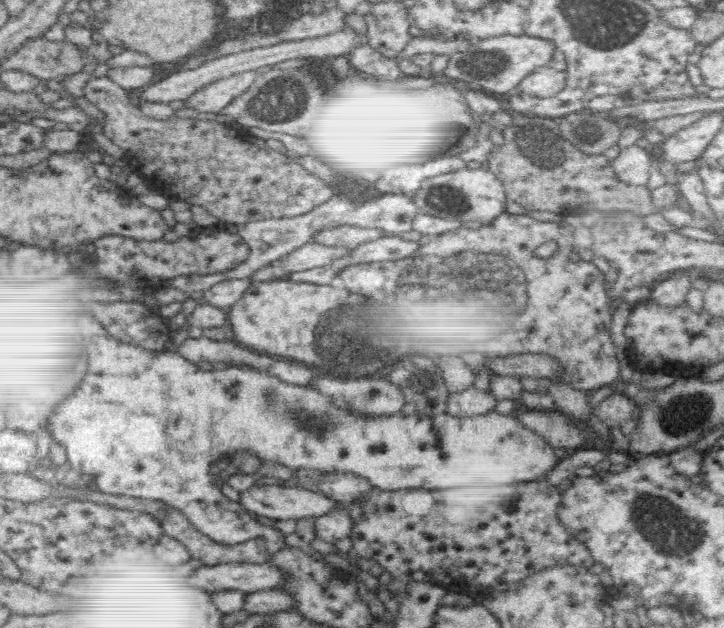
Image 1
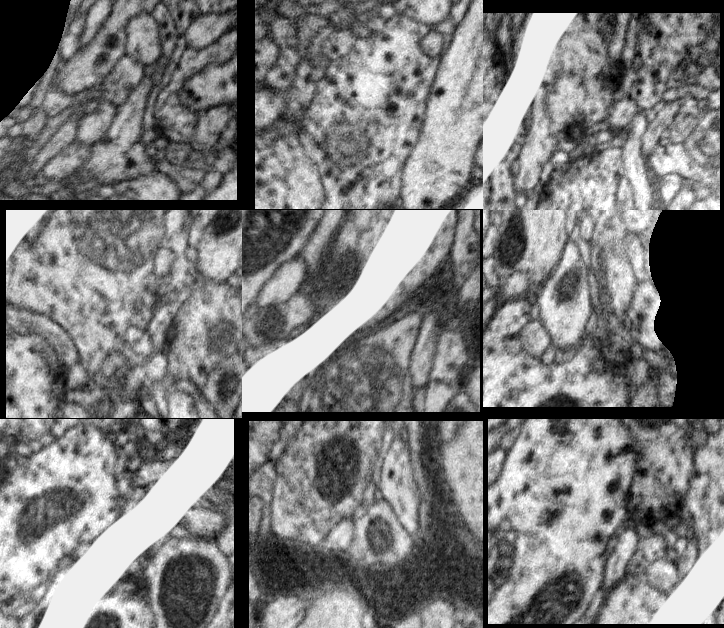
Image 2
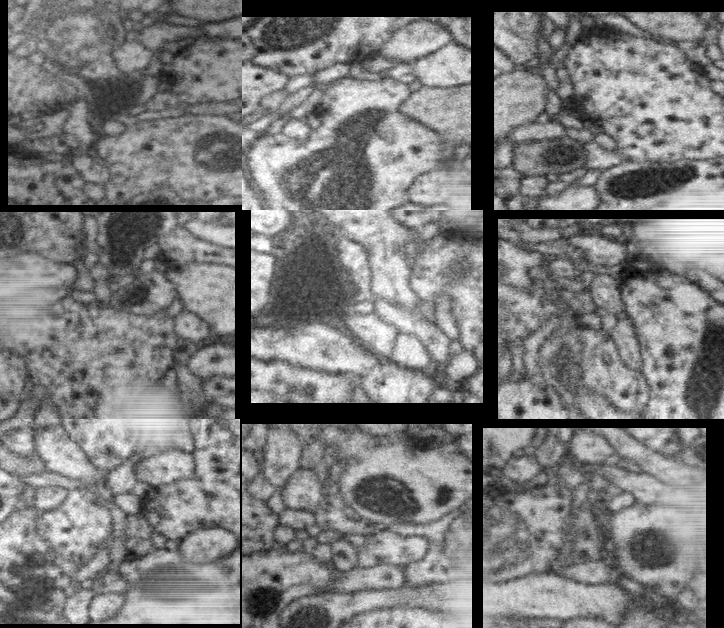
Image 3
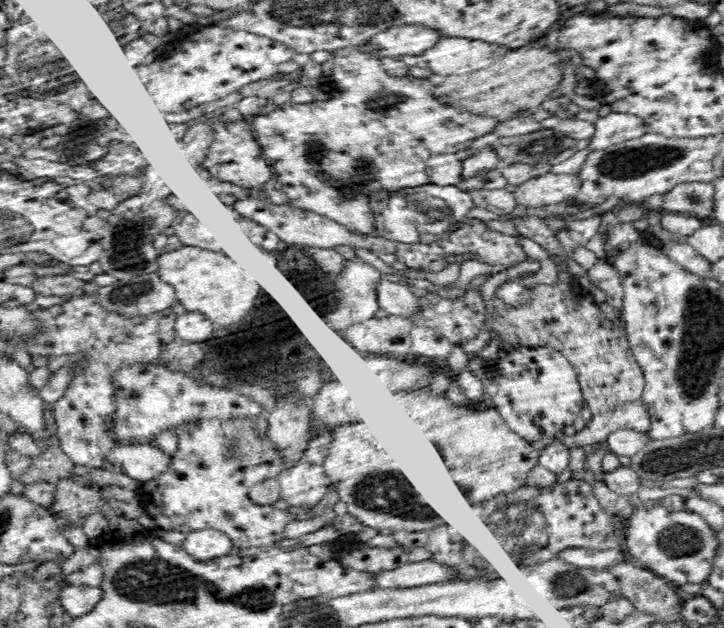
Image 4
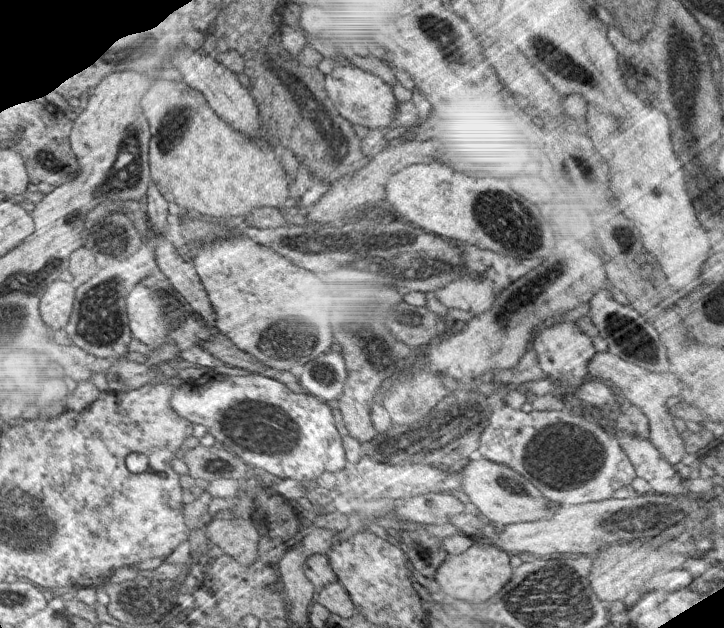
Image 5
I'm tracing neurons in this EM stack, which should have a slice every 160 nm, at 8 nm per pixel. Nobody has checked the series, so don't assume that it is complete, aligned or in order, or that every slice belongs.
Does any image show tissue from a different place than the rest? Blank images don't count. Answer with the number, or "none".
5

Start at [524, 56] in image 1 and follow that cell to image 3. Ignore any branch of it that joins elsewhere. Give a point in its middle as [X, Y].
[452, 64]

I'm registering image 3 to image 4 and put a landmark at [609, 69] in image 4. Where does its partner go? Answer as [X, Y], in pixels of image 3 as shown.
[599, 89]

